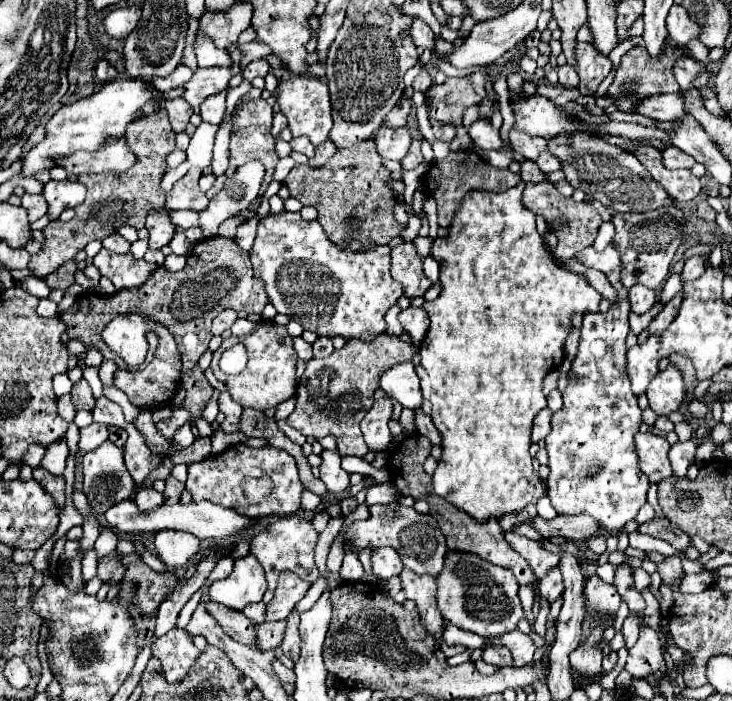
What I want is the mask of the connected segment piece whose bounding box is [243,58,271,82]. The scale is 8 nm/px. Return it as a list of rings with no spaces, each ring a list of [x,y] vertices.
[[[259,58],[259,60],[253,60],[251,64],[247,64],[247,68],[243,70],[243,76],[245,76],[245,80],[251,82],[255,76],[265,76],[269,70],[271,70],[271,66],[267,64],[267,60]]]

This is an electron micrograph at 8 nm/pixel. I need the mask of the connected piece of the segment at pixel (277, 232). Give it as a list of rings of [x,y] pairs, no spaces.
[[[287,210],[269,214],[259,222],[257,240],[251,250],[251,262],[255,274],[265,282],[269,300],[277,308],[277,312],[287,314],[291,320],[301,324],[305,330],[315,332],[317,336],[343,336],[347,340],[359,338],[363,342],[371,342],[375,336],[385,332],[385,312],[403,296],[403,286],[389,274],[389,246],[373,246],[369,250],[349,252],[347,248],[333,244],[317,220],[307,222],[301,218],[301,214]]]

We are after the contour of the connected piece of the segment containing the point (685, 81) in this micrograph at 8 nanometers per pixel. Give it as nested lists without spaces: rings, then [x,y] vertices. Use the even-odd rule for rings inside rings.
[[[679,58],[673,64],[673,76],[677,80],[677,84],[681,86],[681,90],[689,90],[693,88],[693,78],[697,78],[701,74],[701,70],[705,68],[703,62],[693,60],[693,58]]]

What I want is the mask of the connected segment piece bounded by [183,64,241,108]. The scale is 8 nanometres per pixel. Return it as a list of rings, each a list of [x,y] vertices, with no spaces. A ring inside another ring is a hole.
[[[235,64],[233,68],[197,68],[193,78],[185,84],[183,98],[193,106],[199,108],[205,96],[217,94],[229,86],[231,76],[235,76],[241,68]]]

